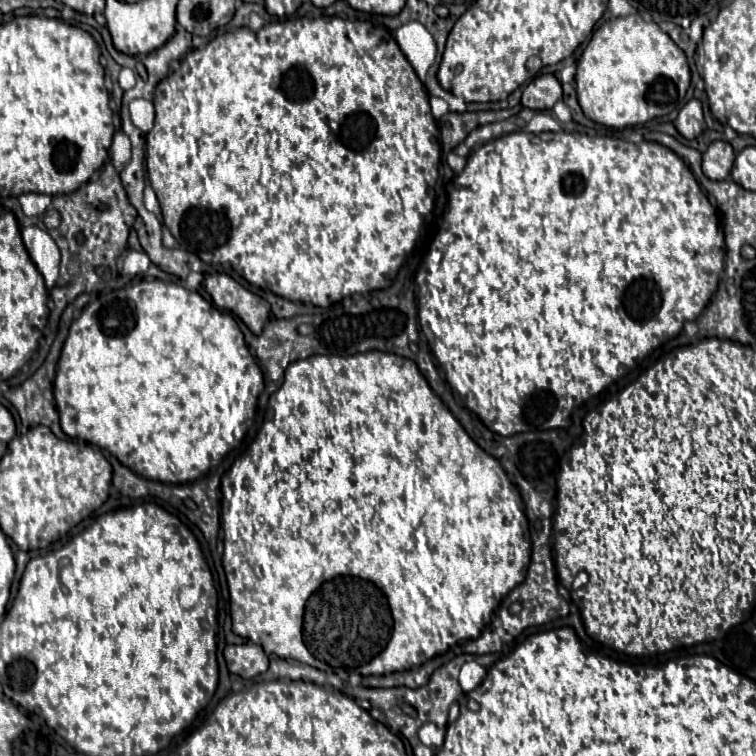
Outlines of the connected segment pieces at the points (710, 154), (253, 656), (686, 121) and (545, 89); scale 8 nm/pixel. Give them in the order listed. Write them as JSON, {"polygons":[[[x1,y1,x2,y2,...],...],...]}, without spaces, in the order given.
{"polygons":[[[712,142,702,158,702,170,710,180,726,180,734,164,734,150,728,142]],[[246,642,240,646,226,646,224,658,228,670,242,678,254,678,268,670,268,656,264,654,262,646,253,642]],[[690,100,680,112,678,118,674,122,676,130,686,138,686,140,694,140,704,126,704,116,702,116,702,104,698,100]],[[538,74,522,92,522,106,530,110,552,110,562,100,562,86,552,74]]]}

